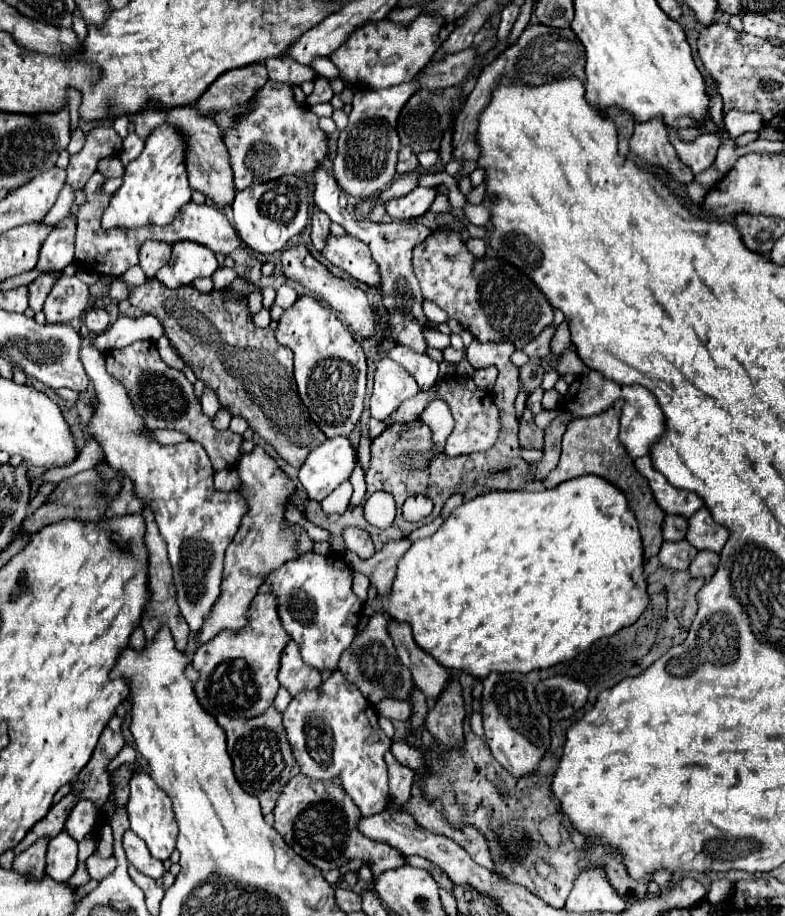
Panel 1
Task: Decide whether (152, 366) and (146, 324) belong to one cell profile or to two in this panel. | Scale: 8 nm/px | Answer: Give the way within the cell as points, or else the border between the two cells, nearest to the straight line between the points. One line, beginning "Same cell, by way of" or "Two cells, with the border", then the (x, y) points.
Two cells, with the border (107, 354), (109, 351), (118, 348), (123, 348), (127, 345), (131, 345), (131, 343), (135, 343), (135, 341), (155, 342)

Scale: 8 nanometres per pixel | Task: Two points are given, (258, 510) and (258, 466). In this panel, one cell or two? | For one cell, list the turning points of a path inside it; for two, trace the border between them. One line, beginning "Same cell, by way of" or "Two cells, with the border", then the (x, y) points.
Same cell, by way of (269, 490)

